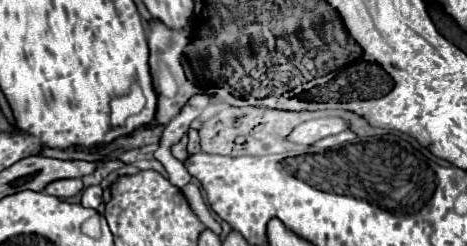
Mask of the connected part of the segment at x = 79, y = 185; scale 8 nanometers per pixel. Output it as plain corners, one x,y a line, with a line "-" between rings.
67,178
67,180
55,180
55,182
51,182
43,192
51,194
51,196
57,196
61,200
67,200
67,198
75,196
81,190
83,190
83,182
79,178

